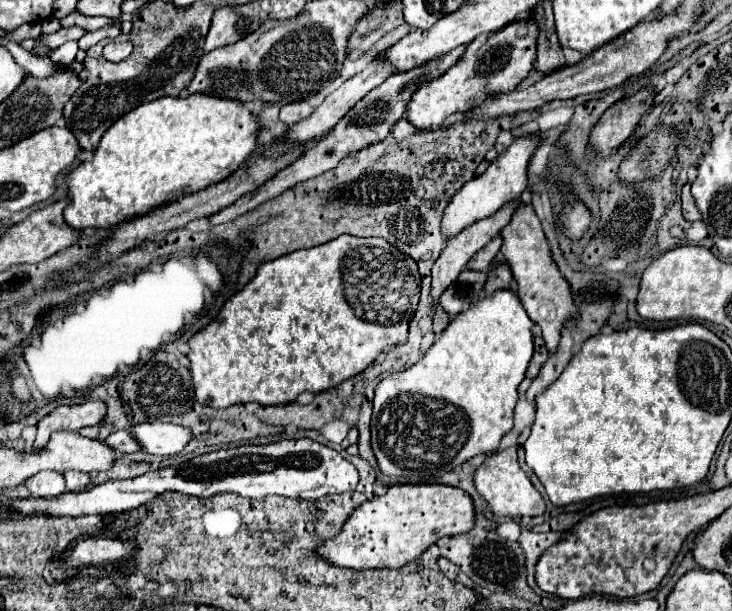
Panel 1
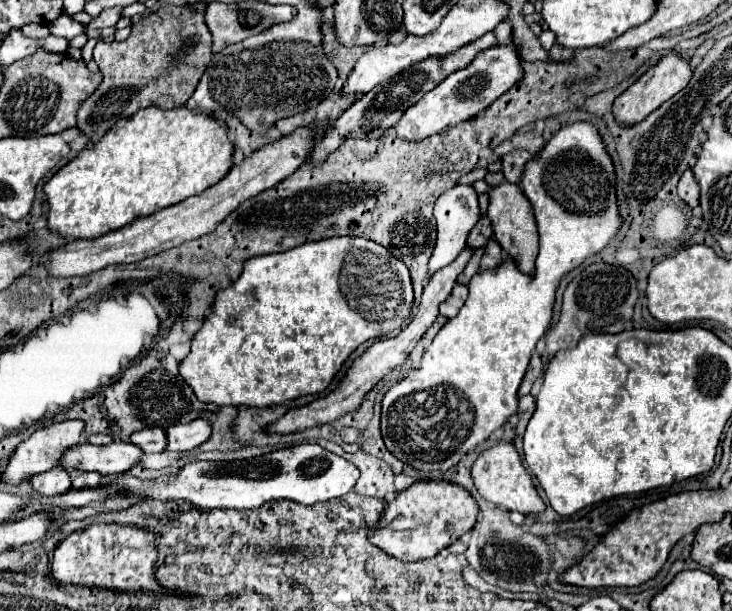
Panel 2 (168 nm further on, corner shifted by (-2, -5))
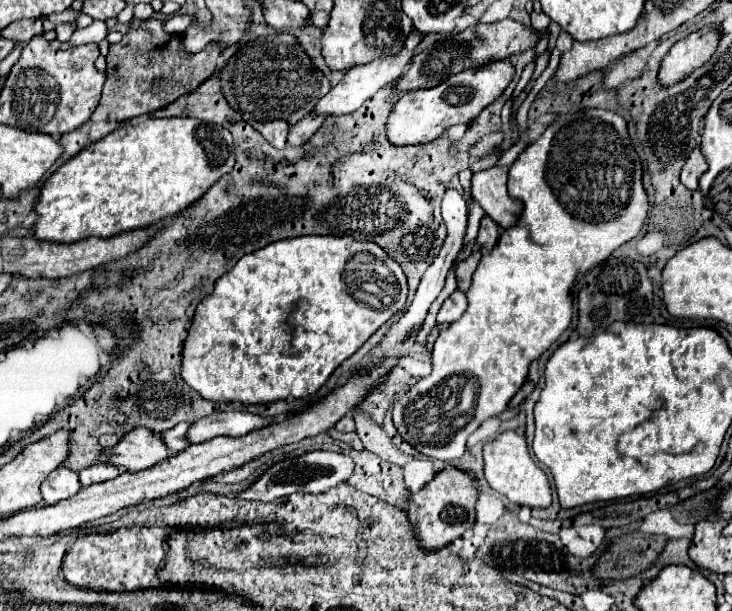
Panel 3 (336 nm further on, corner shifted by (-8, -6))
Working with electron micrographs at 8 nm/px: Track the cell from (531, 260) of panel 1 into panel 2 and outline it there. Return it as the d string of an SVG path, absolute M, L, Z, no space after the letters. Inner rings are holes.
M504 182L496 188L490 188L488 216L492 220L494 238L502 246L502 250L508 254L508 258L514 260L520 272L534 274L534 260L538 254L538 230L536 230L536 218L532 212L532 204L528 202L520 186Z

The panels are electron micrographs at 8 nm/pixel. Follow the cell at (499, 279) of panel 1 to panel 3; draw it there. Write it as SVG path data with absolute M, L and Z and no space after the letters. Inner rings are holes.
M484 215L484 217L482 217L482 221L480 221L480 231L478 231L476 243L480 243L480 247L482 247L482 251L484 251L484 253L488 253L488 251L496 245L498 237L500 237L498 225L496 225L488 215Z

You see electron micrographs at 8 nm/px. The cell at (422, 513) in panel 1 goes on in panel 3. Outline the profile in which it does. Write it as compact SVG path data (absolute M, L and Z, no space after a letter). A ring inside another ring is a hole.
M446 467L442 469L430 483L426 483L418 493L410 497L410 509L408 519L410 523L418 523L416 537L424 549L440 549L454 539L462 537L468 529L472 529L474 517L476 517L476 501L478 501L478 489L474 485L474 479L456 469Z

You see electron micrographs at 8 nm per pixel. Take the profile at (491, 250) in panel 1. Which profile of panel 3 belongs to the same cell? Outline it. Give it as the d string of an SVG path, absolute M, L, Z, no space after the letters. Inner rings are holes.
M472 251L472 253L470 253L466 259L462 259L462 261L458 263L458 267L456 267L456 281L458 281L458 289L460 289L462 293L468 291L470 279L472 279L472 275L474 275L474 269L478 267L480 257L482 257L480 251Z

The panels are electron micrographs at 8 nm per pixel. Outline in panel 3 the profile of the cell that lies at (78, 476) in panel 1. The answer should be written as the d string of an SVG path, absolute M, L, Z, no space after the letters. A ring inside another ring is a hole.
M98 463L92 467L86 467L80 471L80 483L84 487L90 487L94 483L102 483L108 479L114 479L118 475L118 469L112 463Z

